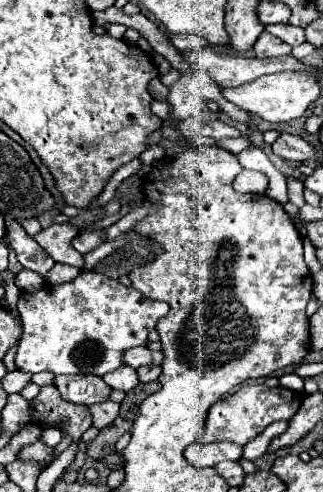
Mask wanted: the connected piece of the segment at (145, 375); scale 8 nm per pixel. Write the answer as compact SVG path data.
M141 366L137 368L137 376L139 376L139 382L153 382L157 380L161 374L161 366Z

